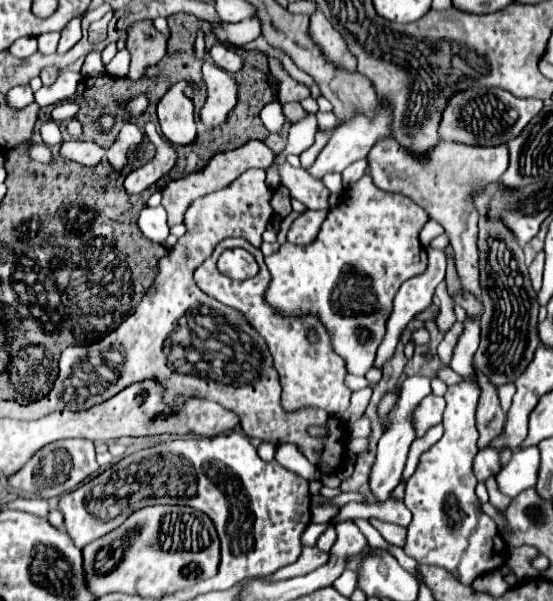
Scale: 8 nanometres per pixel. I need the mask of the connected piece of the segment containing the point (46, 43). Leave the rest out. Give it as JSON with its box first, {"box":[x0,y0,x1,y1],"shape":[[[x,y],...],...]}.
{"box":[38,32,60,54],"shape":[[[50,32],[50,34],[40,34],[38,36],[38,52],[42,54],[54,54],[56,46],[60,40],[60,32]]]}

